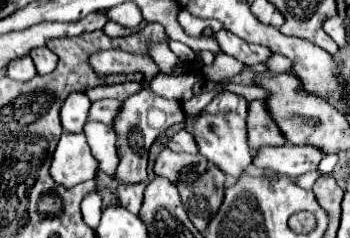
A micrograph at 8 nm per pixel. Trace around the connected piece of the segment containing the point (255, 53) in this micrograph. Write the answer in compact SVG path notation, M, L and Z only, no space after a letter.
M222 29L215 34L222 52L238 58L240 62L252 62L252 64L264 64L270 58L270 50L266 46L258 44L247 44L244 40Z

